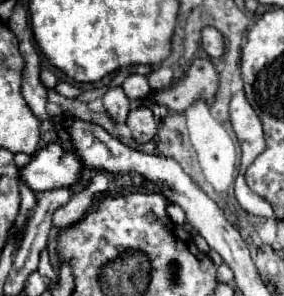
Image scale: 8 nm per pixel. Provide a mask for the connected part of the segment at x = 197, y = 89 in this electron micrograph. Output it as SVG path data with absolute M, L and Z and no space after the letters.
M195 59L187 69L185 77L175 87L151 93L147 99L165 105L171 111L183 113L195 101L213 103L217 87L219 87L219 77L213 63L209 59Z

